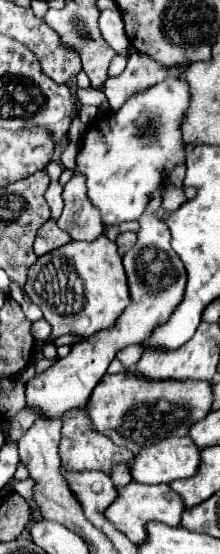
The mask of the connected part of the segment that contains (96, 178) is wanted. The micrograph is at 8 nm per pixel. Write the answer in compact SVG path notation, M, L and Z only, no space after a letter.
M168 79L132 95L118 111L100 115L86 129L72 171L86 177L88 199L100 211L104 225L138 219L146 211L154 189L164 183L164 169L168 177L174 167L186 161L180 125L188 103L188 85L182 79Z

